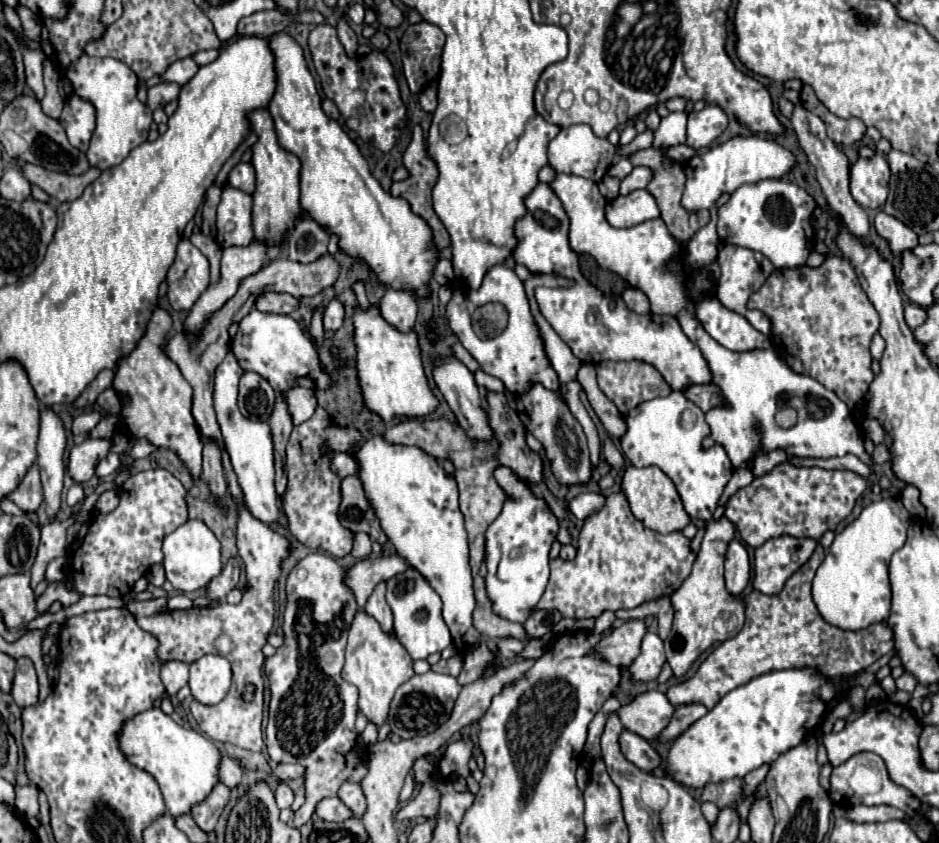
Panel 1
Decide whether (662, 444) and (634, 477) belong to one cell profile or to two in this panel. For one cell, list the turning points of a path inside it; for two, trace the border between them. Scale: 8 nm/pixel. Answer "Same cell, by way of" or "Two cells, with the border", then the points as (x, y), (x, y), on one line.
Two cells, with the border (628, 464), (634, 465), (636, 468), (647, 468), (648, 466), (660, 468), (676, 486), (683, 505)

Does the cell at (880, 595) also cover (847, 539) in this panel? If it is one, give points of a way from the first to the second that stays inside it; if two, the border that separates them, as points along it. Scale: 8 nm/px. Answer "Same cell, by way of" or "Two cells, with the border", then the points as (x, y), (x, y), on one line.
Same cell, by way of (854, 571)

